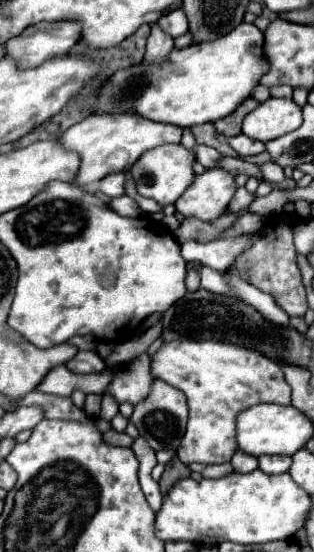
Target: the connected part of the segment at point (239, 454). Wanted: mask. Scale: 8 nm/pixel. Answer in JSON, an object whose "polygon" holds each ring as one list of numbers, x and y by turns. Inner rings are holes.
{"polygon":[[236,451,234,453,234,457,232,457,232,467,234,467,234,471,254,471,254,469,258,469,258,459,256,457,252,457,252,455,244,455,244,451]]}

